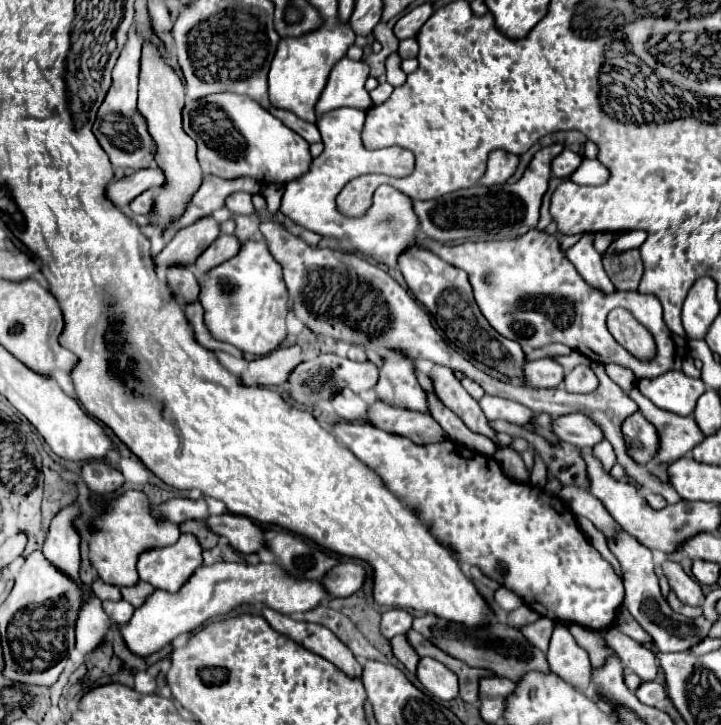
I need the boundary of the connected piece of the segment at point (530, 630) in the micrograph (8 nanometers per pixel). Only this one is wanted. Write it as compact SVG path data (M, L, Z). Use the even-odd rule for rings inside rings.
M538 618L534 624L528 624L526 628L522 628L522 634L536 646L540 648L542 652L548 650L548 640L550 640L550 634L552 634L552 626L554 622L548 620L548 618Z

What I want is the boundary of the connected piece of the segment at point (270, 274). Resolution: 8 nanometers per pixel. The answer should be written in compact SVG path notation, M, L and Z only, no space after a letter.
M244 242L238 256L198 278L204 324L216 340L228 342L246 354L264 356L282 346L290 298L282 280L282 266L266 252L266 242Z

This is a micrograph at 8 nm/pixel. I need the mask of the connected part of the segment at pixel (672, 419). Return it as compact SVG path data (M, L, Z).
M638 388L628 392L630 398L638 404L638 410L658 428L660 434L660 452L658 462L674 462L684 454L692 452L704 440L704 432L698 428L692 416L678 416L656 408L648 398L644 398Z

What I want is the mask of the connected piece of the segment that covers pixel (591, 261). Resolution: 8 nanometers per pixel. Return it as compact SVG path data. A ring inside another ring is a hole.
M584 234L572 248L564 250L566 258L574 264L578 274L594 288L598 288L604 294L614 294L616 288L610 282L608 274L604 272L602 266L602 254L596 252L594 248L594 234Z

